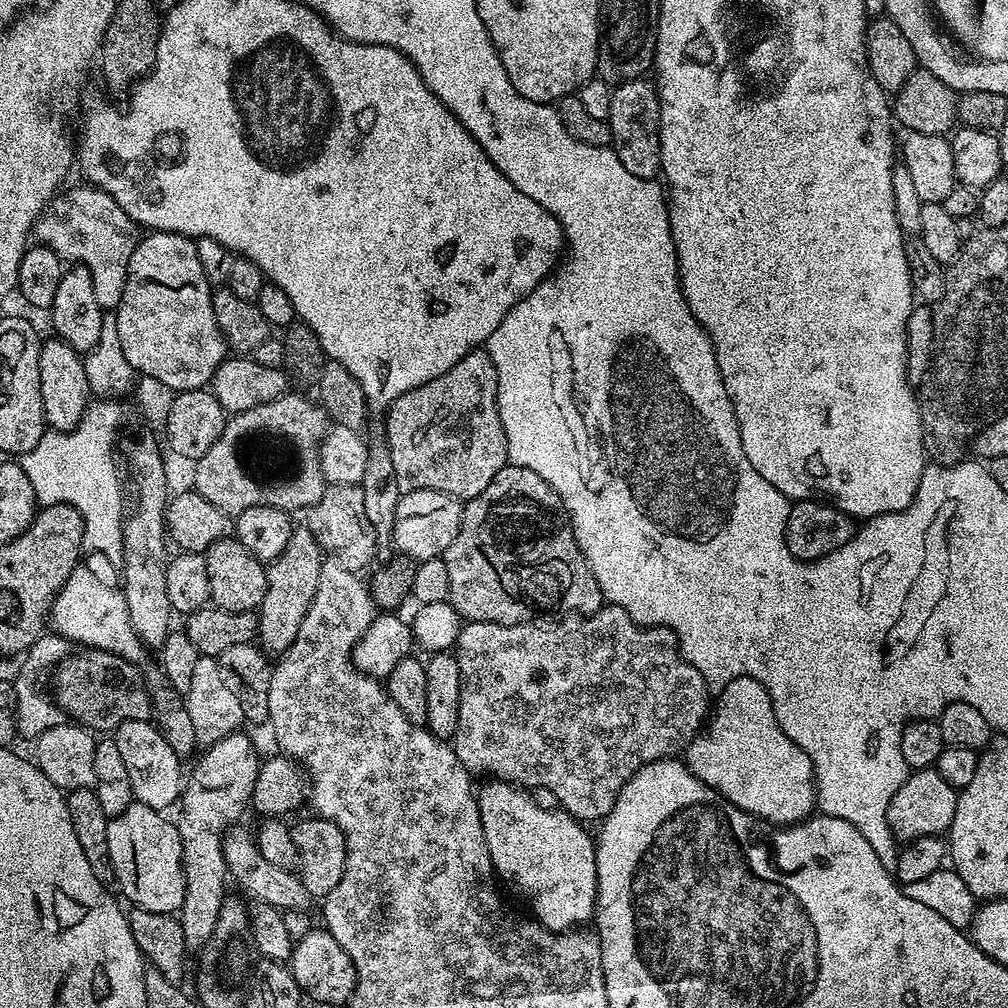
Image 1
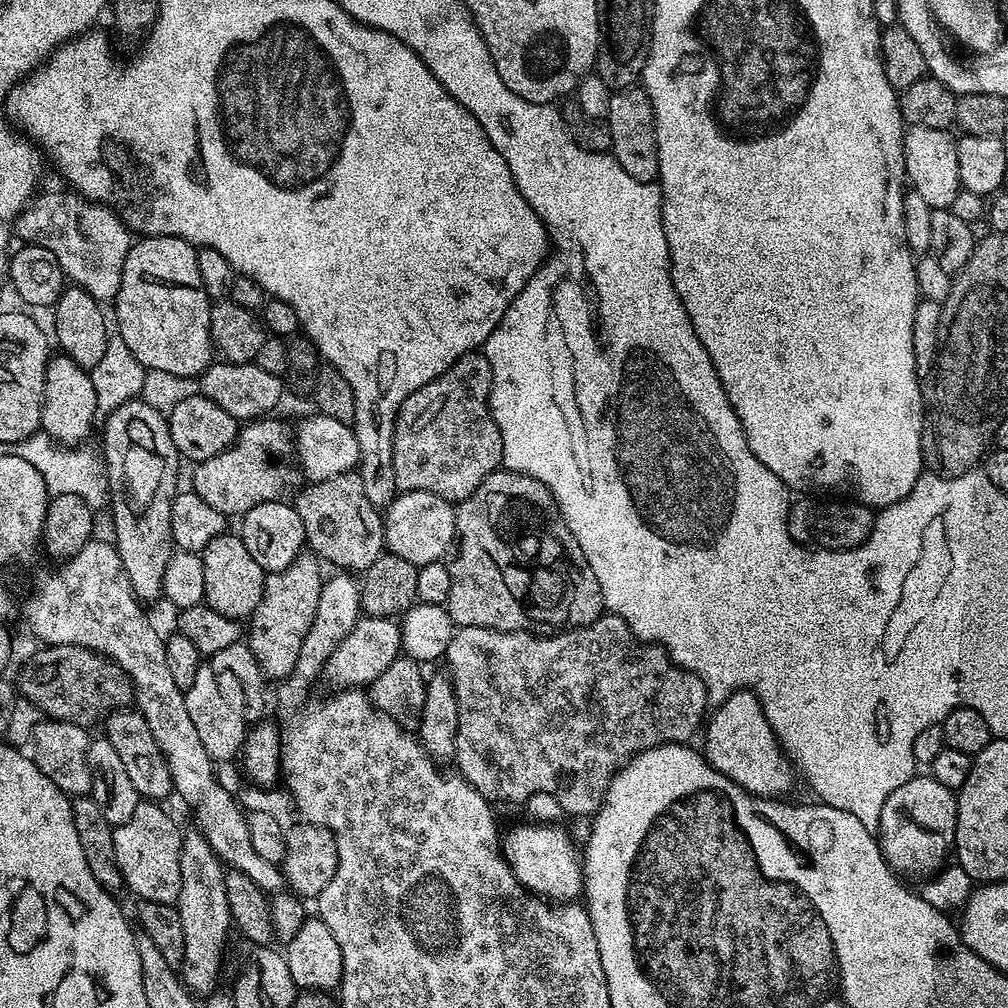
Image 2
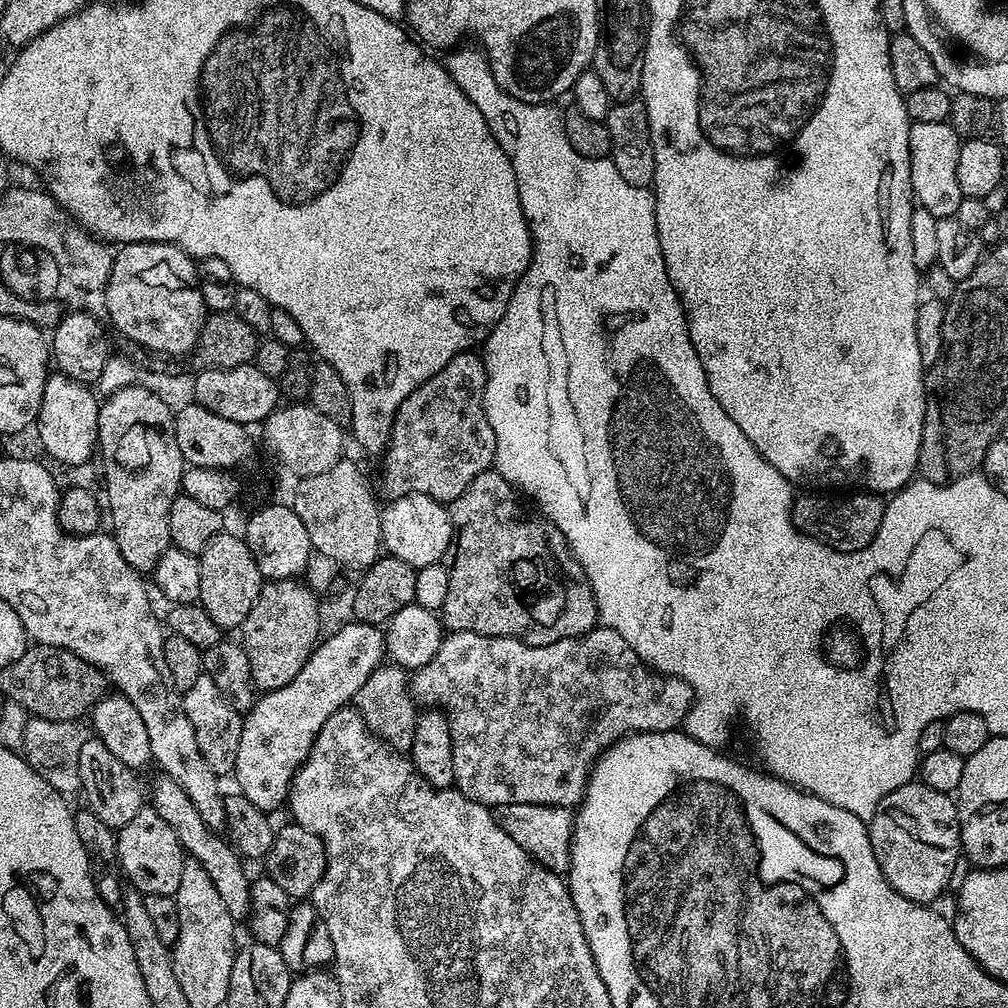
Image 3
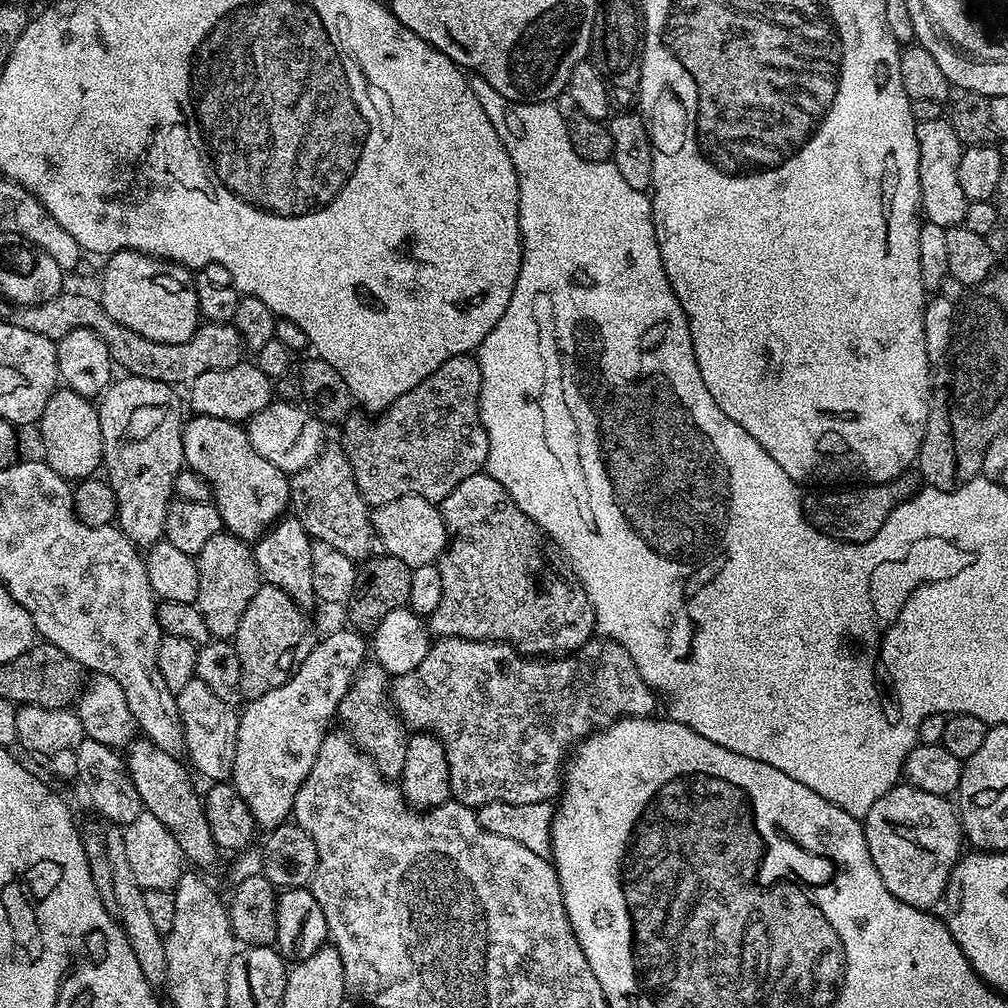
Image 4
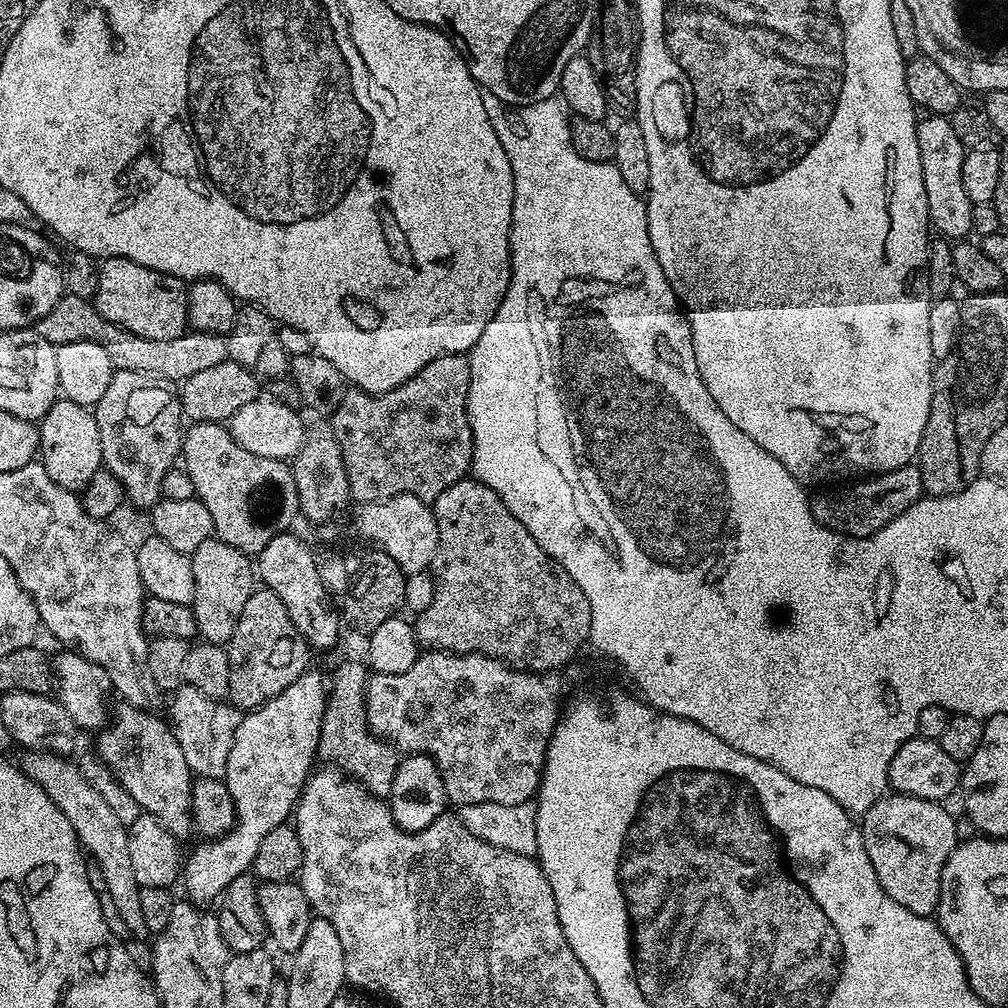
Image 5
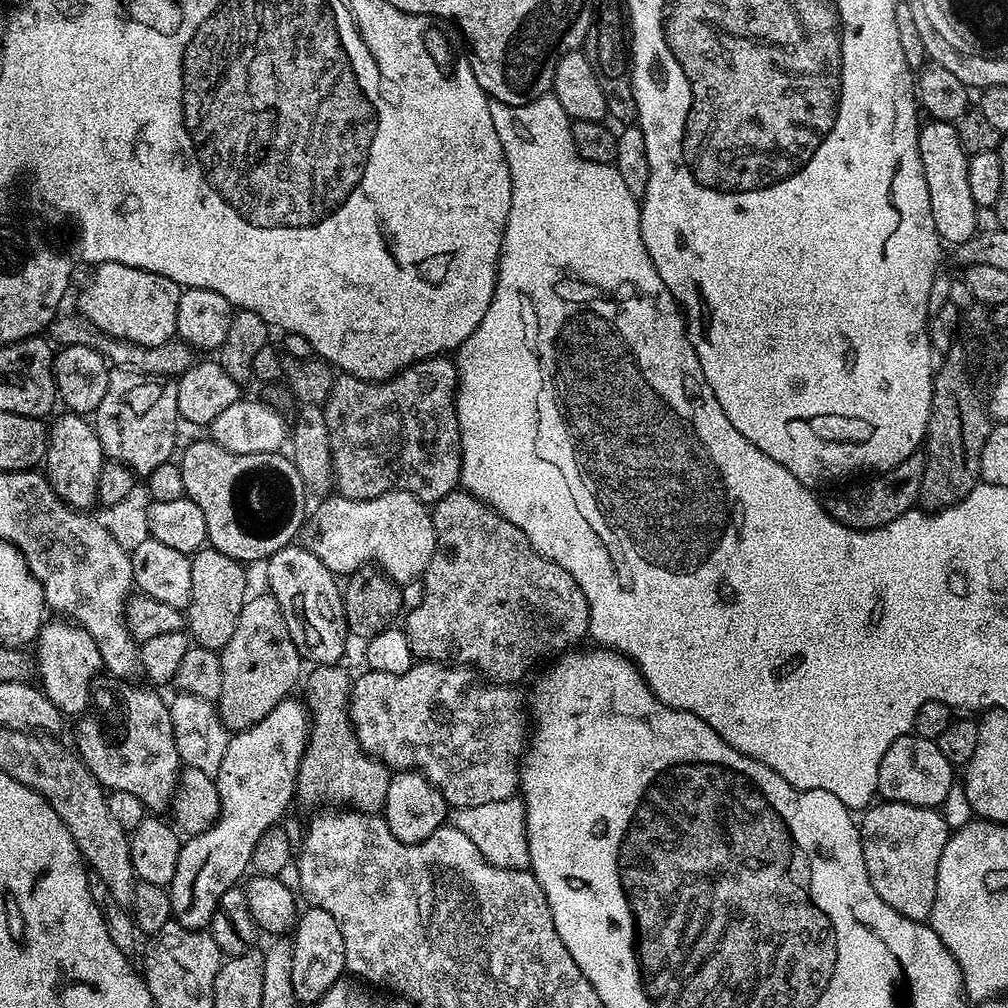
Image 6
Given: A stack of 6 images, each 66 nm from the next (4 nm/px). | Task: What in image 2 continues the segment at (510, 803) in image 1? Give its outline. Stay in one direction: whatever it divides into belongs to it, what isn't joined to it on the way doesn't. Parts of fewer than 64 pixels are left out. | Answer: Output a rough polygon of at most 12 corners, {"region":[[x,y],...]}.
{"region":[[520,824],[502,855],[521,886],[552,902],[584,890],[564,828]]}

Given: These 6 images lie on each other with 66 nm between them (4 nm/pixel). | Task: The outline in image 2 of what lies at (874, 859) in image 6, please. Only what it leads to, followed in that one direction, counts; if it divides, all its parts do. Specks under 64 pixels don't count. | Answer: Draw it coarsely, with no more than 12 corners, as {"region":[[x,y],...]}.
{"region":[[931,774],[880,811],[880,853],[931,877],[956,842],[956,797]]}

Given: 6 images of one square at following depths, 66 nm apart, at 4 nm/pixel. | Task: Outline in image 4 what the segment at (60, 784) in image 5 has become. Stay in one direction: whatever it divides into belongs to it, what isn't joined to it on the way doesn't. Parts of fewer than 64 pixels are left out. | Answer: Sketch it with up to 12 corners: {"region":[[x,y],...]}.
{"region":[[123,831],[103,837],[113,868],[115,917],[146,974],[166,978],[164,936],[155,928]]}

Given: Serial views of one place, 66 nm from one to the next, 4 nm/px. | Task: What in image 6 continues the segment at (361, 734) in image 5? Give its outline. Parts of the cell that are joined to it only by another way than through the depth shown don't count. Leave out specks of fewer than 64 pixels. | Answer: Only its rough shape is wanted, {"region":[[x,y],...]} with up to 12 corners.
{"region":[[339,663],[303,681],[310,713],[296,796],[376,814],[392,772],[352,729]]}

